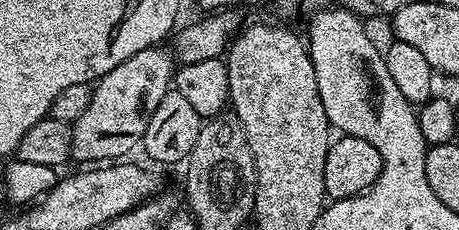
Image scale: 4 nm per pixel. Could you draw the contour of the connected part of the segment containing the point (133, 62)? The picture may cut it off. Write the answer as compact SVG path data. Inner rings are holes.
M159 45L149 49L141 49L141 53L121 61L121 65L117 65L117 69L109 69L109 73L105 73L97 80L91 92L89 109L85 109L85 113L81 113L81 117L77 117L77 121L70 124L72 160L80 159L83 162L80 164L83 165L99 165L104 161L119 161L130 156L127 154L134 147L136 150L142 144L149 117L157 109L157 105L161 105L161 97L165 97L165 93L173 83L172 60L169 55L169 60L167 60L163 49Z

